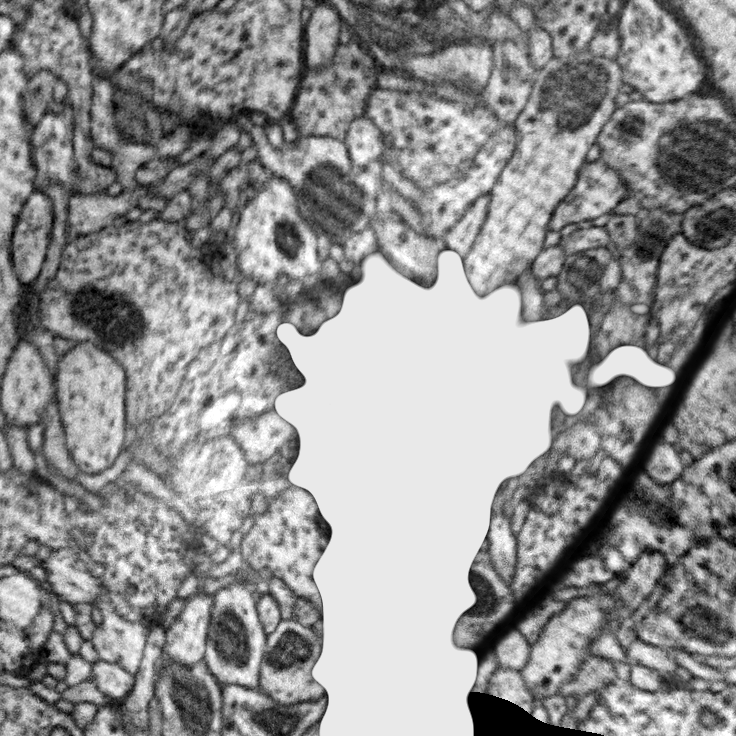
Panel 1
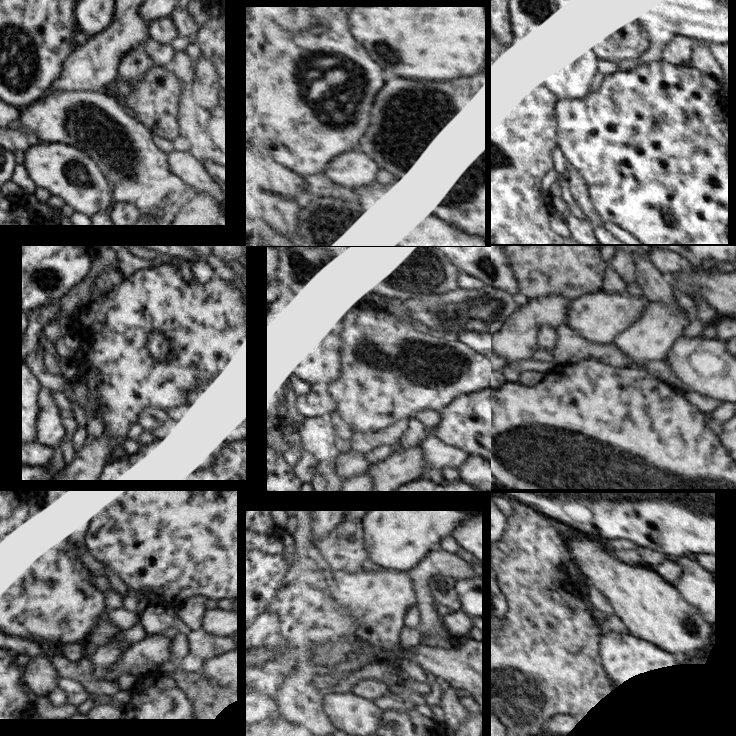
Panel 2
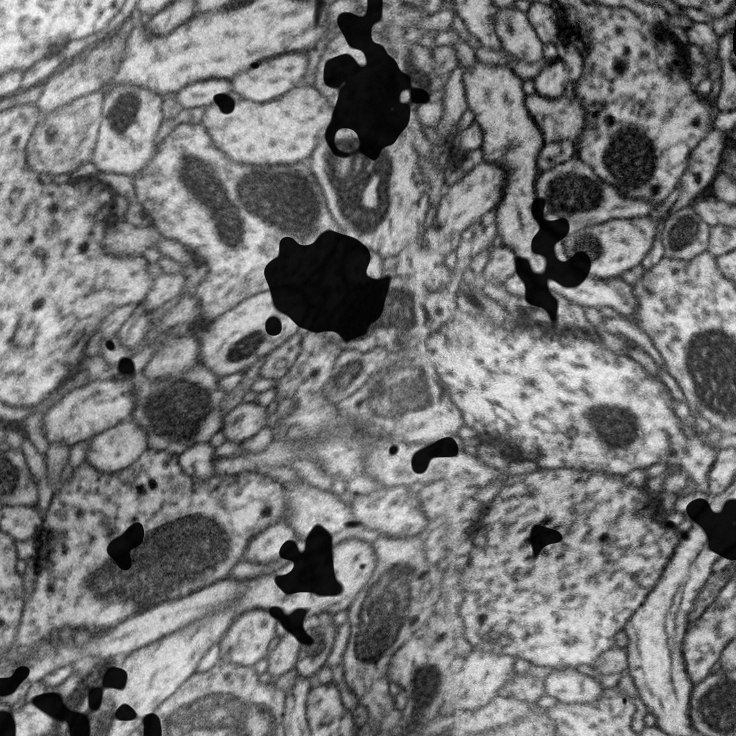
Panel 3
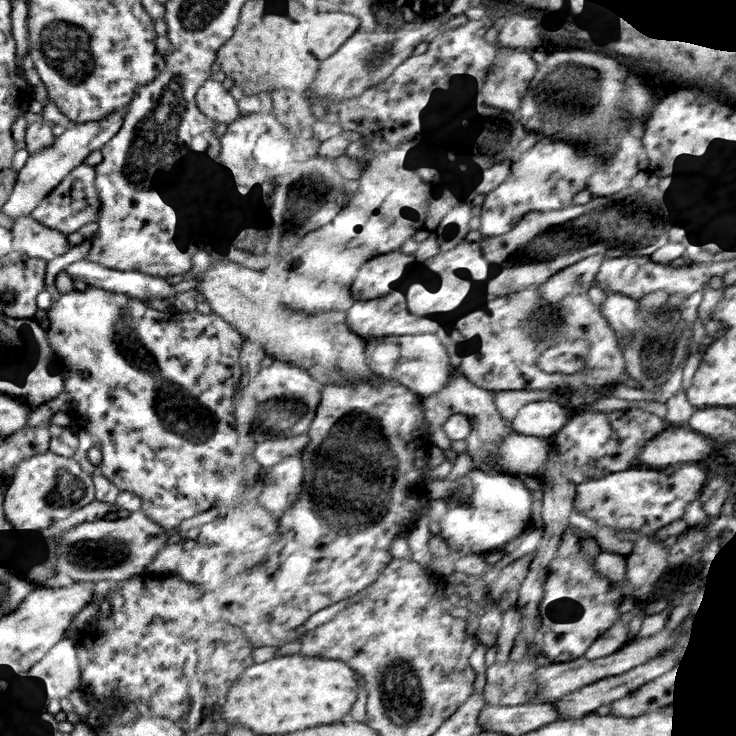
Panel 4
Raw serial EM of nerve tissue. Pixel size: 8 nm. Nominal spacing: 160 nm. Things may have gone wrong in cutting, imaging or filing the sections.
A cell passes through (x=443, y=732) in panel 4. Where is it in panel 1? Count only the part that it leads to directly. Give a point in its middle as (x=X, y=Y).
(x=88, y=212)

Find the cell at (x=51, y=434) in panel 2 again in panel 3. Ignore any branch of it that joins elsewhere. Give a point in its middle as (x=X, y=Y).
(x=728, y=462)

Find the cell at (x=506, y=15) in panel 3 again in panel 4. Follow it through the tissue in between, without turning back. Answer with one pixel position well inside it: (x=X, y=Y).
(x=57, y=672)

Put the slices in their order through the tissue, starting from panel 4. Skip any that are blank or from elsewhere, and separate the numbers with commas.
4, 1, 3, 2

